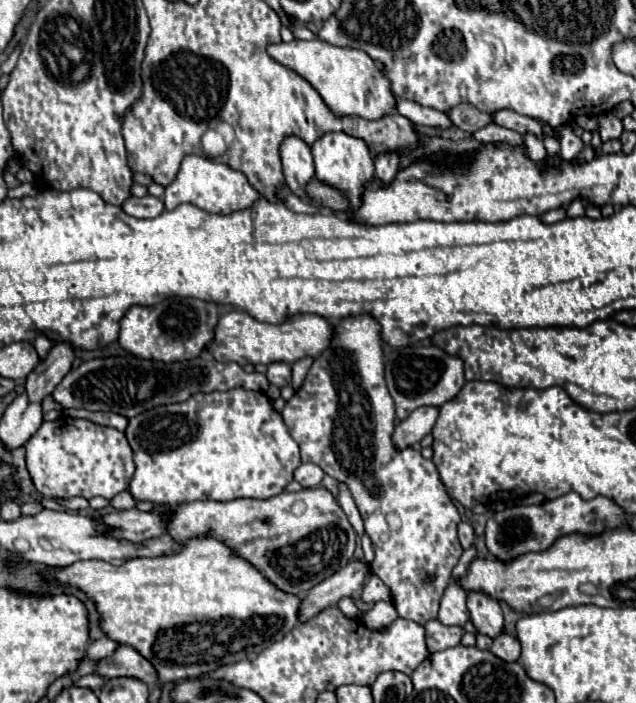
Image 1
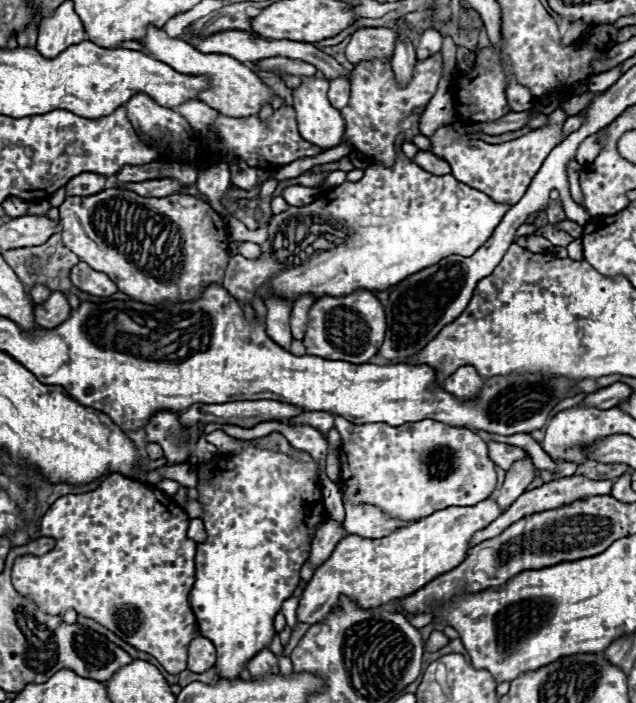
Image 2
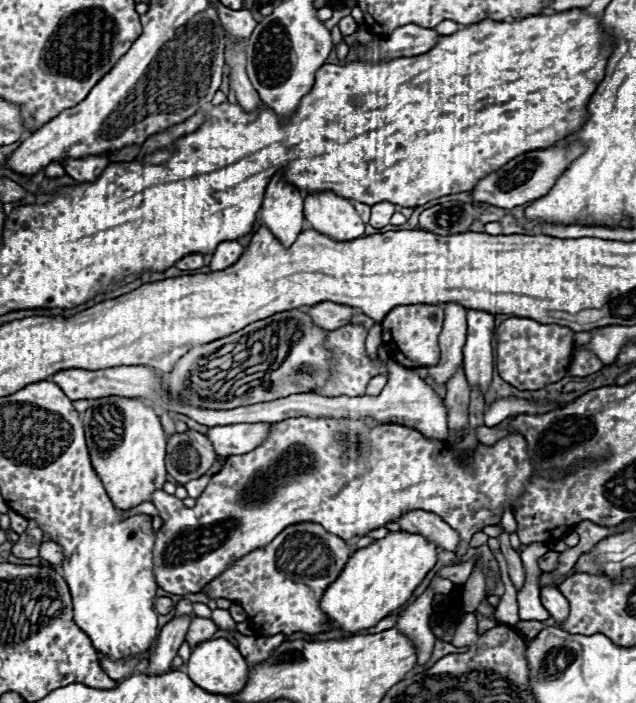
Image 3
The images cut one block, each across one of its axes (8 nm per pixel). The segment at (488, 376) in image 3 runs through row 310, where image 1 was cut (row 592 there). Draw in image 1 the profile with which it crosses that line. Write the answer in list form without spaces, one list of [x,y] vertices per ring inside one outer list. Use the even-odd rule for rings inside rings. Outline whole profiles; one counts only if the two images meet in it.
[[[468,592],[468,610],[470,610],[470,620],[474,628],[480,634],[486,634],[490,638],[496,638],[502,632],[502,608],[498,600],[490,598],[484,592]]]

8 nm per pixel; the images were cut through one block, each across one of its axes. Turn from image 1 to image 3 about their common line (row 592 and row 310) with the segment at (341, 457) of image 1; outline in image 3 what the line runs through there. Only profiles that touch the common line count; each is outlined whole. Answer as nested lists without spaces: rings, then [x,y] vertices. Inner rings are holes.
[[[406,304],[392,308],[382,320],[382,344],[390,358],[406,366],[436,366],[440,362],[438,336],[442,332],[444,310],[436,304]]]

